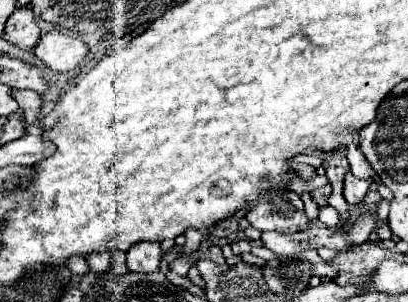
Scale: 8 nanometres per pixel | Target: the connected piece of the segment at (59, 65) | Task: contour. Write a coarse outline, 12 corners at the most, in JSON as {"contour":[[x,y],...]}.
{"contour":[[49,31],[33,51],[49,69],[65,73],[89,47],[63,31]]}

